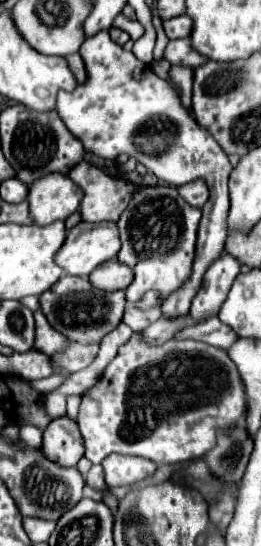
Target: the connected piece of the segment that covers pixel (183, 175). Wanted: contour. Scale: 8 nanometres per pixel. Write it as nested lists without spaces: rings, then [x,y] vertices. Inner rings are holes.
[[[108,30],[86,38],[80,46],[80,56],[84,58],[88,80],[86,84],[76,86],[74,92],[60,92],[56,110],[84,148],[106,160],[114,160],[126,152],[128,156],[136,158],[136,162],[144,164],[148,172],[152,172],[164,184],[180,188],[188,182],[204,180],[210,190],[210,200],[202,210],[198,228],[192,274],[160,306],[166,318],[184,318],[190,310],[192,298],[202,286],[204,272],[224,254],[224,222],[228,216],[228,178],[232,166],[214,138],[196,124],[188,110],[184,110],[170,84],[158,78],[150,66],[144,66],[132,52],[118,46],[110,38]]]

